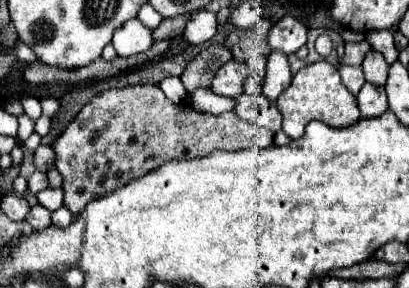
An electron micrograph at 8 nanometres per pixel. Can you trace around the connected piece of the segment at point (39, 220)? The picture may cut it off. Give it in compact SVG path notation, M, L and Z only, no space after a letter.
M34 205L30 209L30 213L26 215L26 221L34 231L40 231L40 229L44 229L44 227L48 227L52 223L52 213L42 205Z

